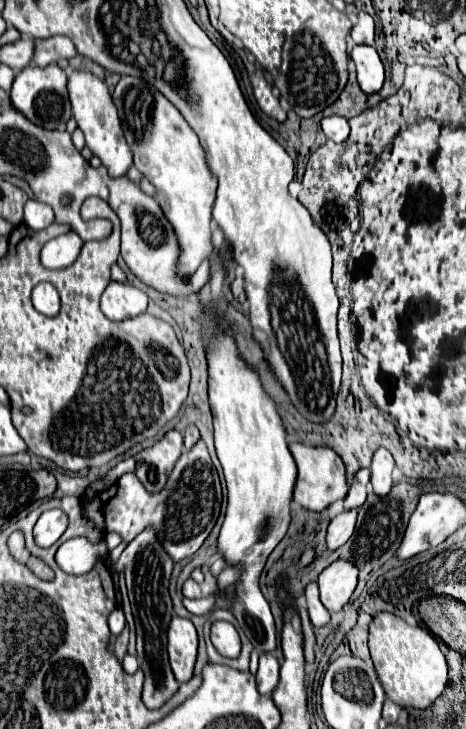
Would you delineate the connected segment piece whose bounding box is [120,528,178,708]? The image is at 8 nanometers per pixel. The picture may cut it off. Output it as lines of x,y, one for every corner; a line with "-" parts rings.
146,528
142,534
138,534
122,552
120,562
124,564
126,574
126,588
130,590
130,602
132,602
132,614
136,620
136,648
138,648
138,662
146,674
144,690
142,690
142,702
148,708
160,708
176,690
178,682
170,670
168,664
168,652
166,652
166,630
172,618
172,600
168,594
168,580
172,572
172,558
164,552
162,544
156,540
156,534
152,528

